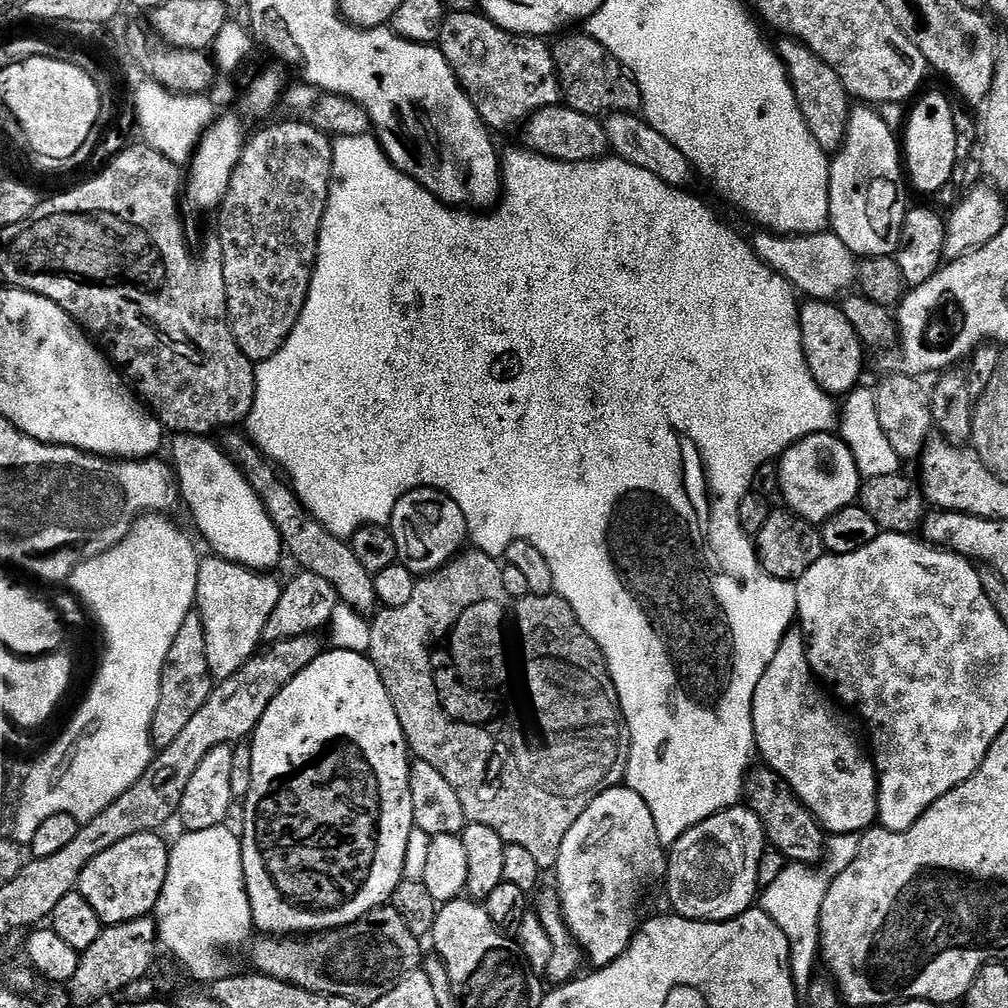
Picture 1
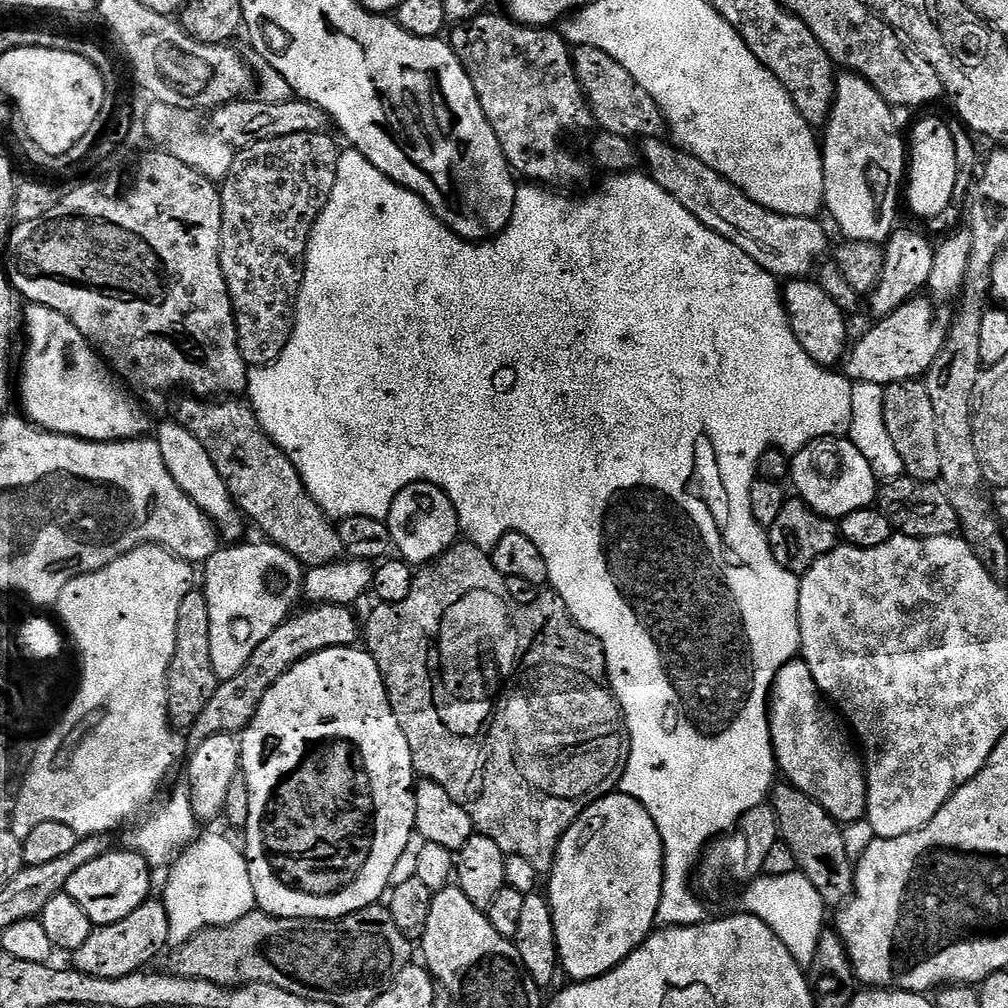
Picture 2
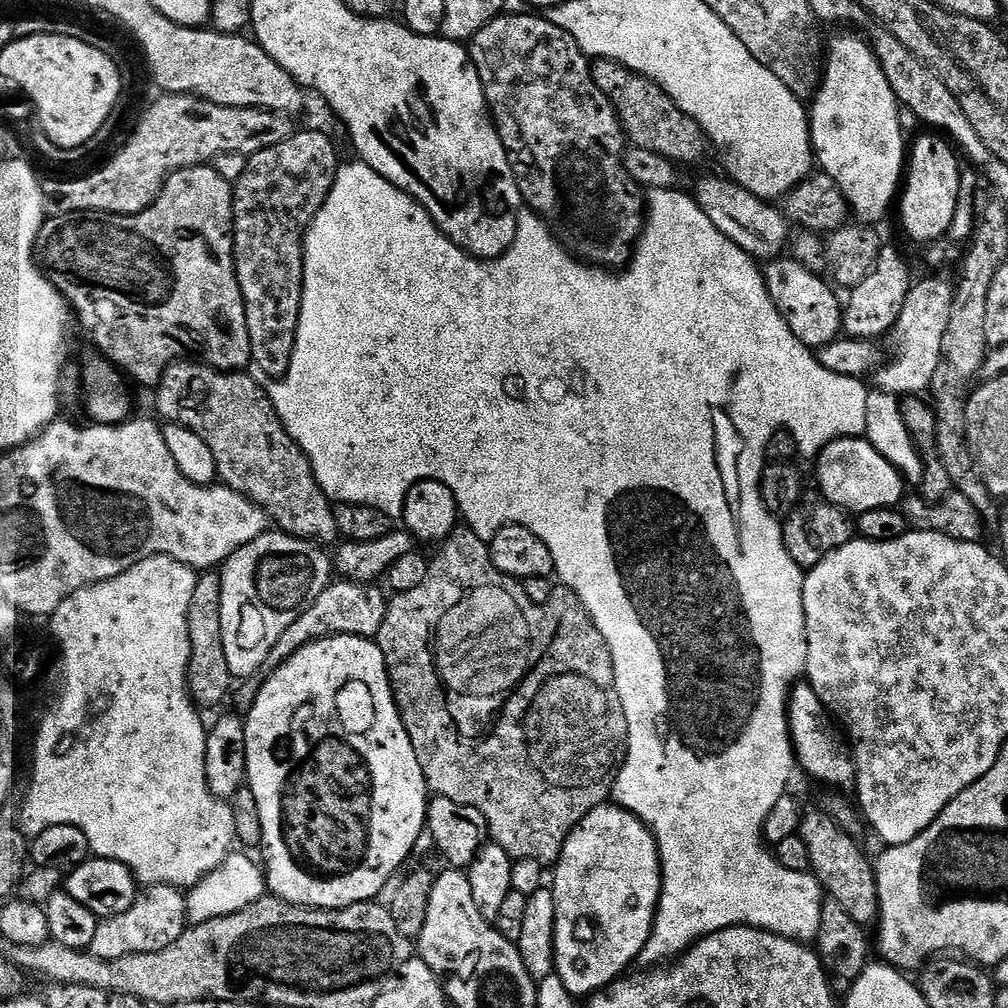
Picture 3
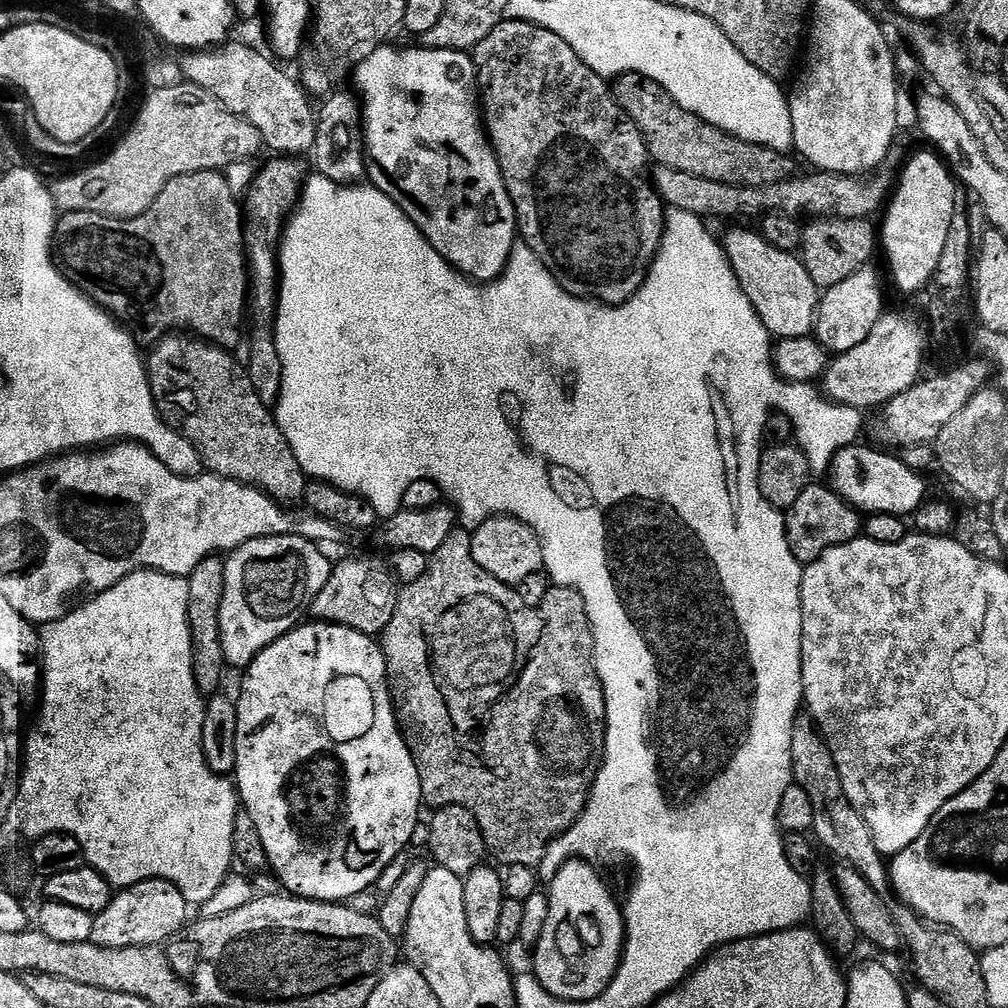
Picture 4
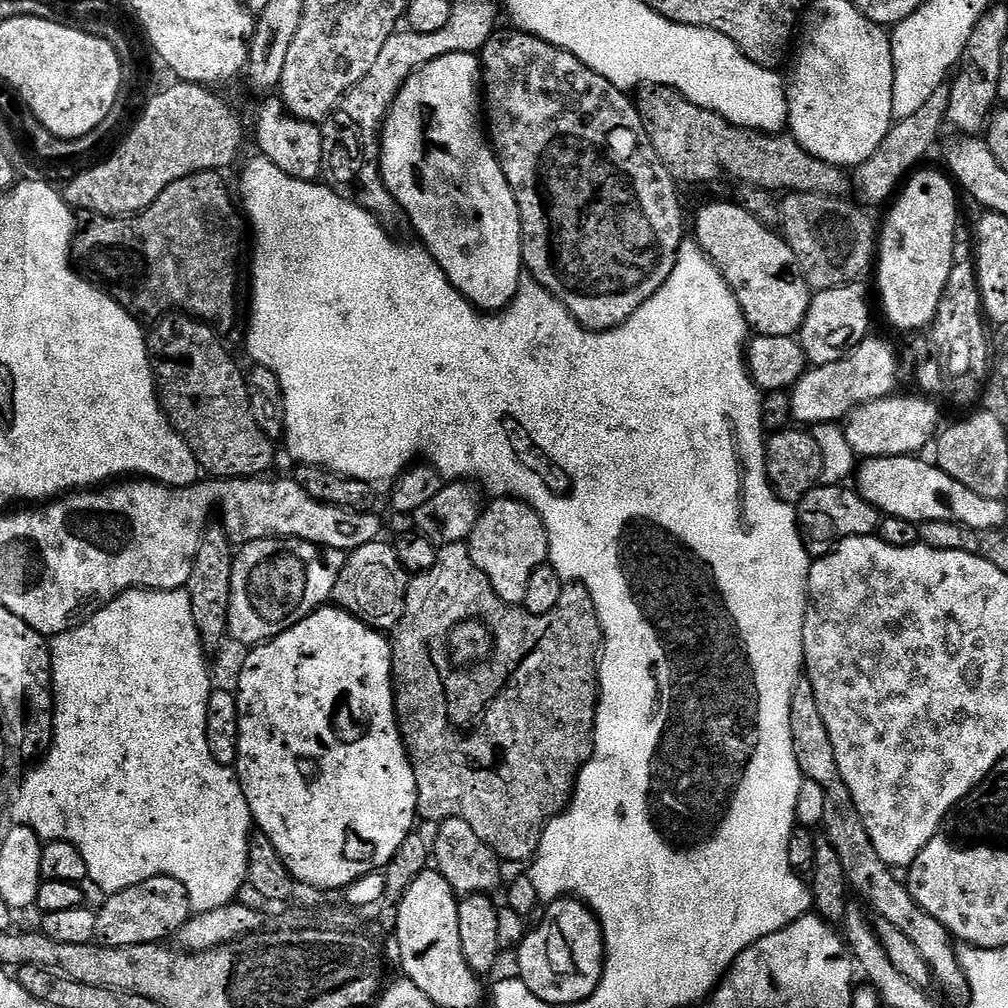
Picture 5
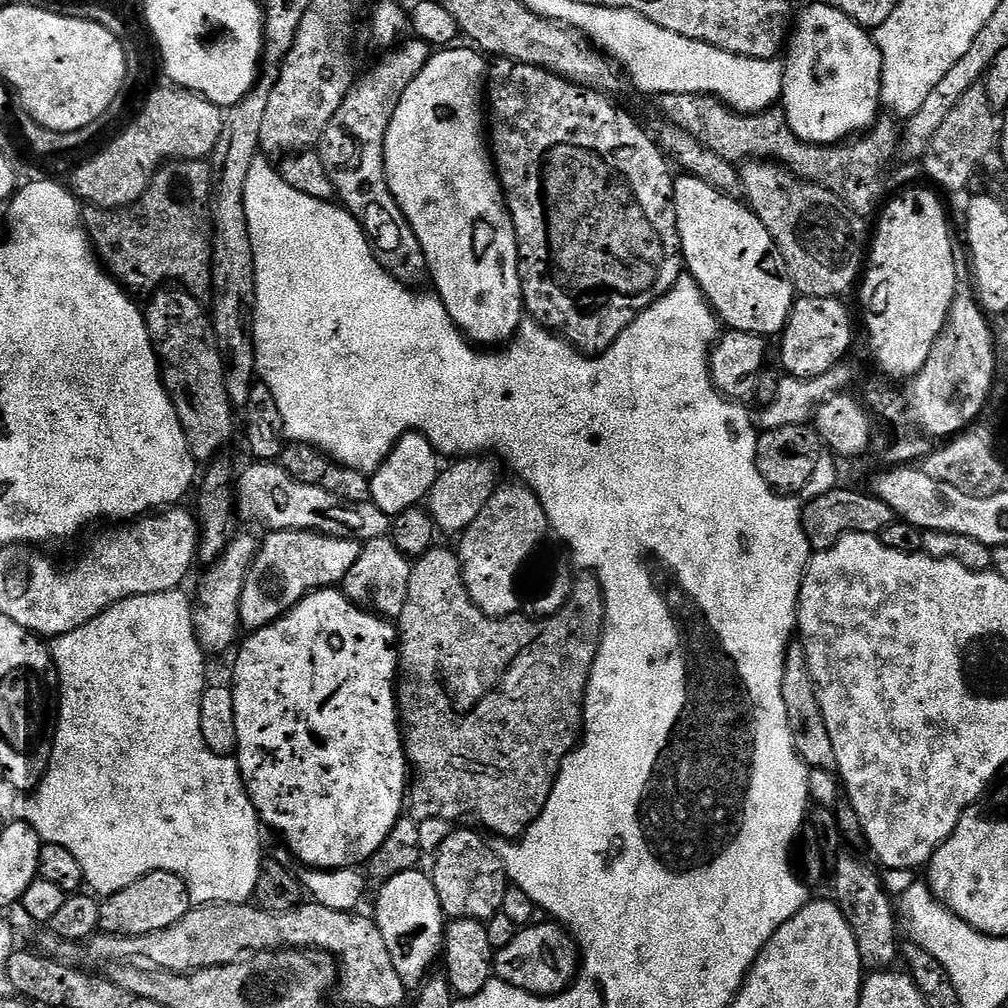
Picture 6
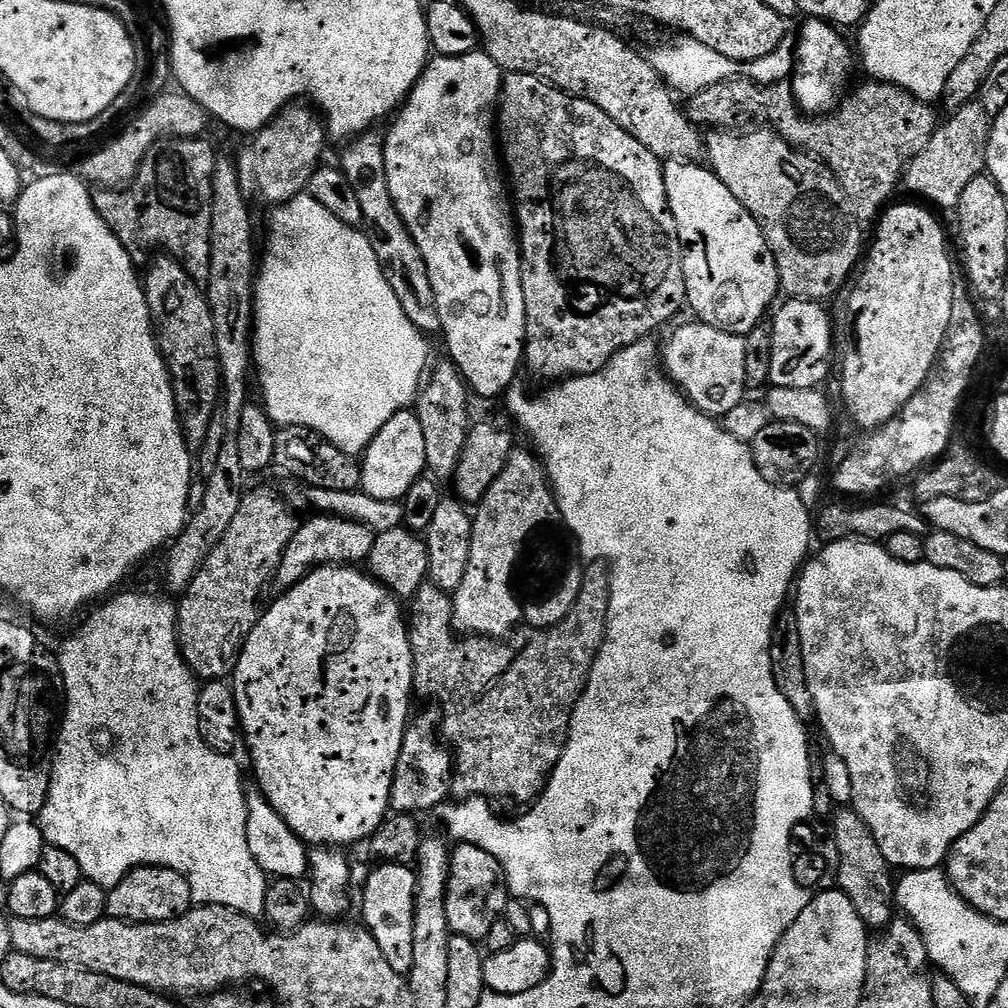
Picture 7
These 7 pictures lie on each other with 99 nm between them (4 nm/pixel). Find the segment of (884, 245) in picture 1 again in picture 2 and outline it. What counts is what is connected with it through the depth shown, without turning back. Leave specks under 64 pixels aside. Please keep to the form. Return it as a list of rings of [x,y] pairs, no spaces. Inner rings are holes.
[[[841,71],[836,77],[836,100],[832,113],[822,129],[822,155],[824,157],[824,208],[848,240],[861,240],[883,245],[897,227],[896,207],[902,204],[902,181],[906,176],[906,144],[896,133],[893,105],[887,104],[861,76]]]

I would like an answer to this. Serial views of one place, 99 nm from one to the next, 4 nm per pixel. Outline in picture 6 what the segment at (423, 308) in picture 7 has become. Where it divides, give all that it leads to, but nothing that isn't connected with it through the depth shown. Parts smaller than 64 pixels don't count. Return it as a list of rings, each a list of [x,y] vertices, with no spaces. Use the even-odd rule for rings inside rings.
[[[415,38],[407,40],[409,41],[406,44],[401,43],[395,49],[397,52],[393,56],[386,57],[373,72],[368,72],[365,76],[363,73],[363,76],[357,79],[353,88],[346,94],[342,106],[338,106],[338,114],[334,114],[323,140],[318,145],[318,151],[326,166],[326,174],[330,174],[330,180],[334,182],[339,203],[347,208],[348,212],[364,228],[364,233],[368,235],[368,243],[376,253],[376,261],[396,280],[409,286],[416,286],[423,276],[425,279],[429,275],[428,259],[422,250],[422,242],[418,242],[406,214],[402,214],[390,190],[384,161],[384,143],[390,130],[390,122],[394,118],[394,112],[398,110],[398,104],[402,102],[402,94],[406,94],[410,82],[418,78],[418,74],[424,69],[434,51],[432,45],[424,40]]]

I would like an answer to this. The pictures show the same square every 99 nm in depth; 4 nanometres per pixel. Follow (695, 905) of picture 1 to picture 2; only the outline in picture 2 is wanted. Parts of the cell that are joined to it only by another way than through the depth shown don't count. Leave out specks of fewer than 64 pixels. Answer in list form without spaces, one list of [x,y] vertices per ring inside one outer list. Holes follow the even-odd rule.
[[[771,803],[758,805],[754,810],[741,816],[731,832],[725,832],[705,847],[694,872],[695,887],[708,897],[718,895],[723,888],[728,888],[731,884],[747,885],[763,873],[766,854],[779,839],[780,827]]]

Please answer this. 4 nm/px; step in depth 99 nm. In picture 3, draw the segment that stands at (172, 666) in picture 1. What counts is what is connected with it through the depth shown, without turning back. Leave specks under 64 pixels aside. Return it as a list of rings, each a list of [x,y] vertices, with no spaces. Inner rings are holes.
[[[208,570],[197,575],[194,594],[188,603],[188,694],[193,704],[201,709],[212,708],[224,700],[228,687],[234,684],[230,670],[225,666],[220,642],[220,578],[215,571]]]

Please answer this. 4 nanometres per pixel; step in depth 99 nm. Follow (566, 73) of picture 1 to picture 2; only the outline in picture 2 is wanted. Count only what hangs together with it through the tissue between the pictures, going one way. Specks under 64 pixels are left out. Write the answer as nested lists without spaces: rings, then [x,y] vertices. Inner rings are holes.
[[[589,44],[573,47],[571,54],[574,74],[588,99],[595,127],[599,131],[625,136],[630,141],[635,141],[636,136],[660,138],[665,135],[664,115],[658,102],[654,102],[654,98],[650,98],[650,94],[646,94],[634,78],[630,78],[630,70],[614,62],[606,50],[598,50]]]

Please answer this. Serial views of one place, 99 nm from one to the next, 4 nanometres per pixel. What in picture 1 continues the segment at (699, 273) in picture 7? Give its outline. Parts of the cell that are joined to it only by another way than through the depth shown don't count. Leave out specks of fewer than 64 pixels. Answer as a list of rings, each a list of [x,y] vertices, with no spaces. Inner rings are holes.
[[[814,299],[807,303],[800,310],[800,329],[808,369],[823,392],[833,398],[844,398],[861,383],[866,345],[861,342],[854,326],[850,326],[839,303]]]

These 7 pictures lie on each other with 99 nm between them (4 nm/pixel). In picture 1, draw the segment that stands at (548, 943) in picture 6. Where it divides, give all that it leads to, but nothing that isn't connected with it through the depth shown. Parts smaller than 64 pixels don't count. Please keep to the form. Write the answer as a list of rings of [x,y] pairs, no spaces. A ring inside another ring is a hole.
[[[627,786],[611,788],[598,794],[594,802],[586,806],[582,818],[570,826],[570,834],[566,834],[562,842],[554,869],[554,884],[560,893],[564,921],[568,923],[572,937],[580,945],[589,965],[592,963],[596,968],[605,968],[625,952],[642,920],[640,899],[644,891],[659,880],[661,883],[667,874],[668,852],[660,841],[658,826],[654,826],[654,814],[650,814],[650,806],[646,806],[642,794],[634,794],[634,790]]]

